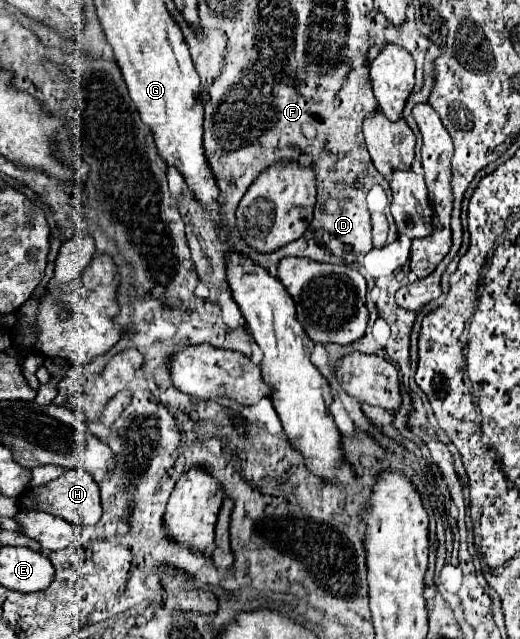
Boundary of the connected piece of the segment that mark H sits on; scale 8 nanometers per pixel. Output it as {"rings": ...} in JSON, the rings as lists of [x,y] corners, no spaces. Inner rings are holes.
{"rings":[[[68,469],[60,475],[60,479],[54,479],[52,483],[46,483],[44,489],[38,487],[40,491],[26,491],[24,495],[20,495],[18,505],[20,509],[34,509],[34,511],[46,511],[50,515],[62,517],[70,523],[78,523],[78,525],[94,525],[100,521],[102,515],[102,507],[100,507],[100,487],[98,483],[92,479],[92,475],[82,469]],[[42,497],[46,499],[42,505]]]}

